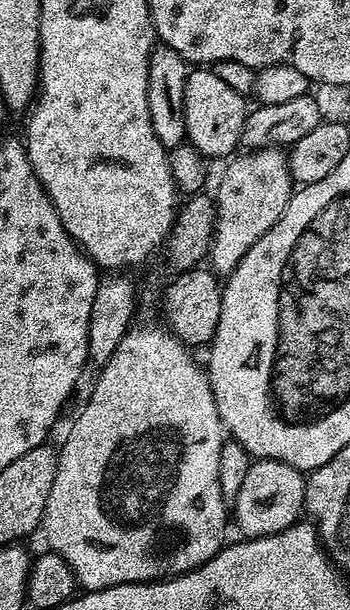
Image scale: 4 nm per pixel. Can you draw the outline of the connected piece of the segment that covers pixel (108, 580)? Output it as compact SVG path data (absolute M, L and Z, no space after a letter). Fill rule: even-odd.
M130 327L119 346L115 346L115 354L111 354L106 364L100 365L98 372L101 373L98 374L81 413L74 418L65 441L62 442L61 448L59 447L55 483L51 485L51 494L47 494L47 506L43 510L39 529L40 535L45 535L45 540L49 543L46 545L60 554L71 566L78 585L91 592L120 584L148 584L168 580L170 576L182 576L184 572L190 572L206 564L216 552L221 551L227 540L227 501L219 490L219 450L223 450L227 433L221 425L206 369L195 363L192 351L179 337L173 335L168 327L137 327Z

